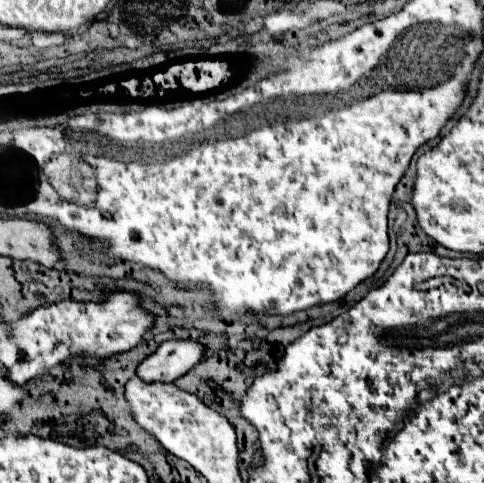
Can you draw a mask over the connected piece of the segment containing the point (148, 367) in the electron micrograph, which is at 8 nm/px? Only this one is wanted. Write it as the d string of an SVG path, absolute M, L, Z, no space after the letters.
M169 340L139 364L137 376L143 382L175 382L199 364L201 358L203 346L199 342Z

